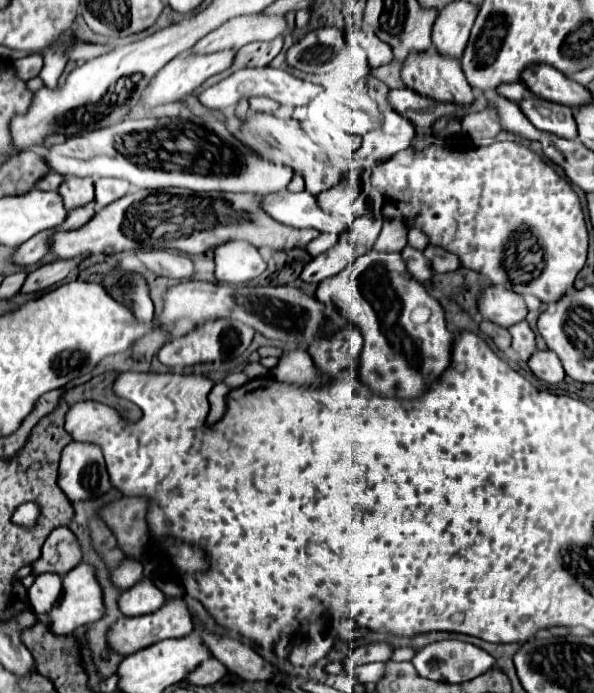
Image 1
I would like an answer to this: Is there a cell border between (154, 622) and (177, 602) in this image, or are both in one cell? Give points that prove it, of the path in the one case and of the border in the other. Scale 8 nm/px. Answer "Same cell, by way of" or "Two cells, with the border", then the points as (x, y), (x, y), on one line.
Same cell, by way of (165, 615)

